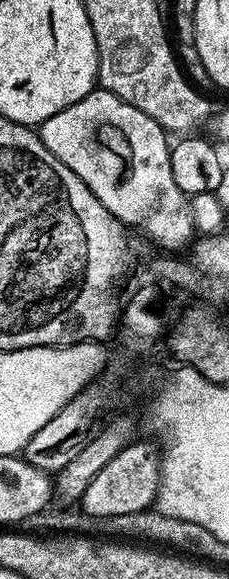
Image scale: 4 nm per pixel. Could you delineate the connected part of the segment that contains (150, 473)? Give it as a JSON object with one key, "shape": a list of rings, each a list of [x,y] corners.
{"shape":[[[136,440],[119,451],[94,476],[86,488],[86,494],[80,501],[81,507],[88,515],[96,517],[132,514],[149,509],[156,501],[157,490],[160,488],[160,462],[162,452],[152,442]]]}

